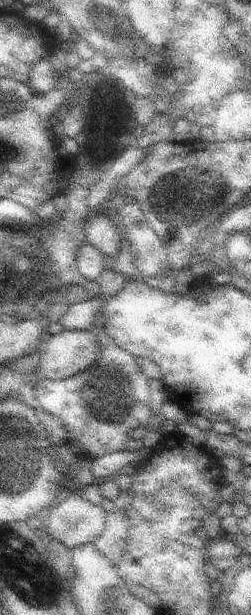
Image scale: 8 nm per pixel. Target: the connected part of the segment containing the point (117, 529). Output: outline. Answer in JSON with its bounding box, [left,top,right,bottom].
[94,506,127,567]

